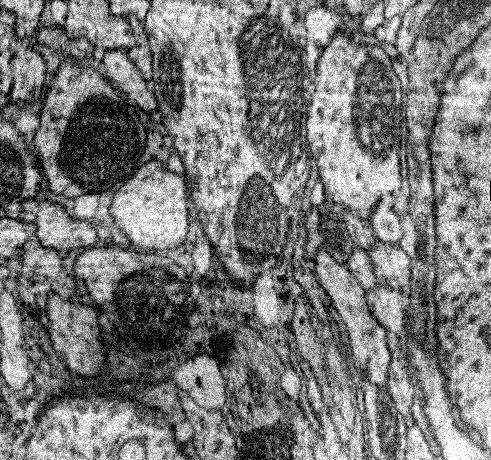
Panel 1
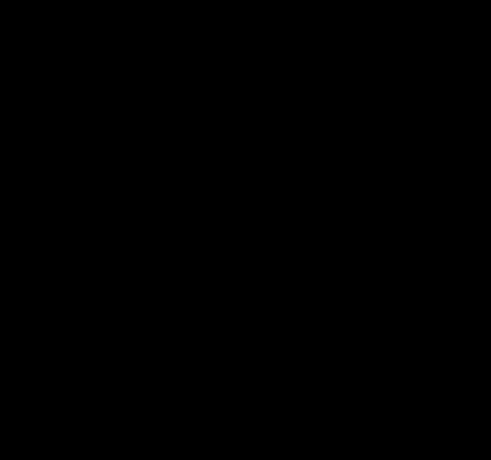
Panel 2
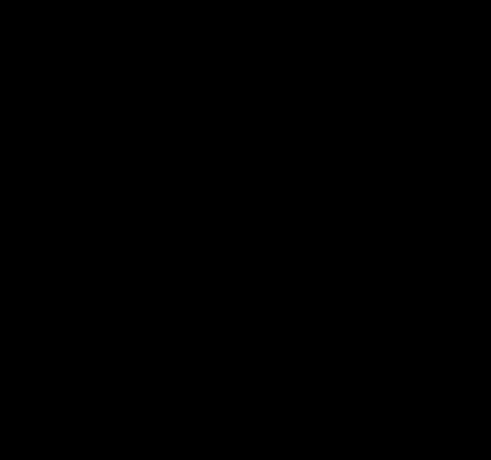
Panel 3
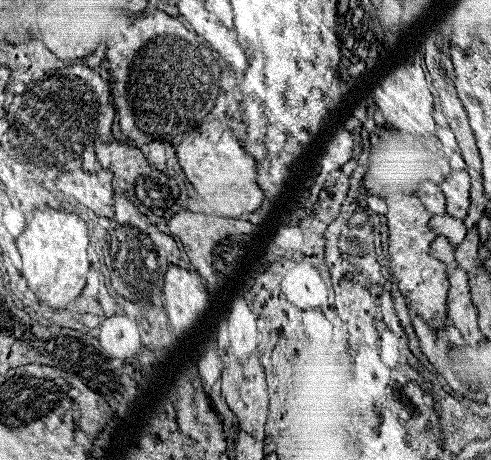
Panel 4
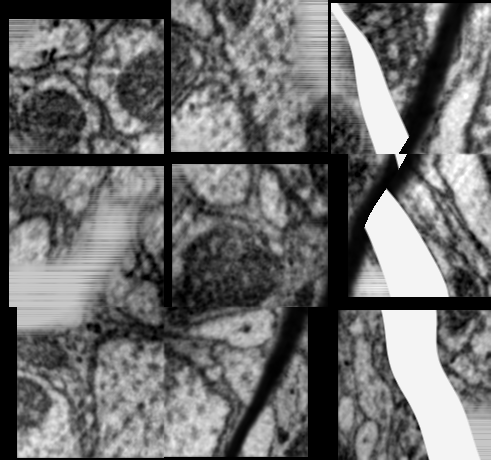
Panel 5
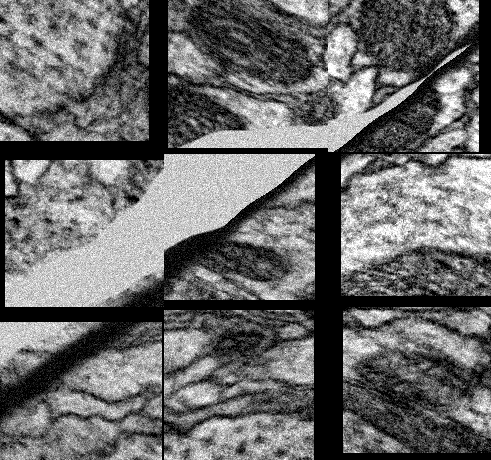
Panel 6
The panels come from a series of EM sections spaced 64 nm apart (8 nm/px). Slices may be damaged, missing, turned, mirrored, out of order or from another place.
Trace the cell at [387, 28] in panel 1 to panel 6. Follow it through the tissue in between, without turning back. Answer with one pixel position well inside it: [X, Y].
[480, 400]

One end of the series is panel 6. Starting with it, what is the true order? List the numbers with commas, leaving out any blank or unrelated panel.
6, 4, 1, 5

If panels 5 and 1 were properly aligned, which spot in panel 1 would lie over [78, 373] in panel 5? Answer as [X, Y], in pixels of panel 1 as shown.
[14, 436]

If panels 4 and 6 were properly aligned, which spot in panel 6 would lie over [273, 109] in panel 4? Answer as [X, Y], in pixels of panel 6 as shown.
[392, 190]

